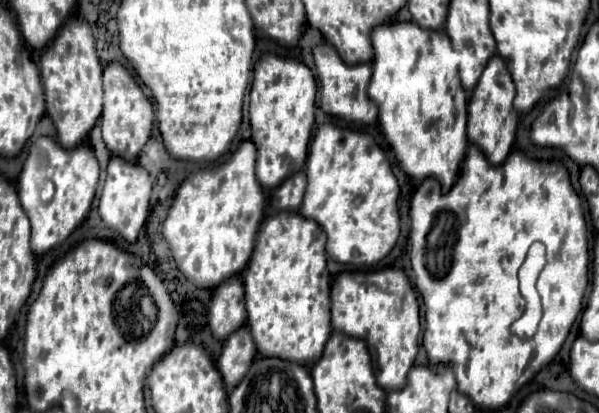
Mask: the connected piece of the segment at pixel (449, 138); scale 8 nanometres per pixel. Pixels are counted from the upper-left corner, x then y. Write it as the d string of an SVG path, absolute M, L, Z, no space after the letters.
M389 22L373 28L373 48L373 78L367 92L379 108L379 122L395 158L413 180L421 182L433 176L443 184L443 192L447 192L457 182L467 148L467 92L461 86L457 54L449 36L443 30L421 28L413 22Z

